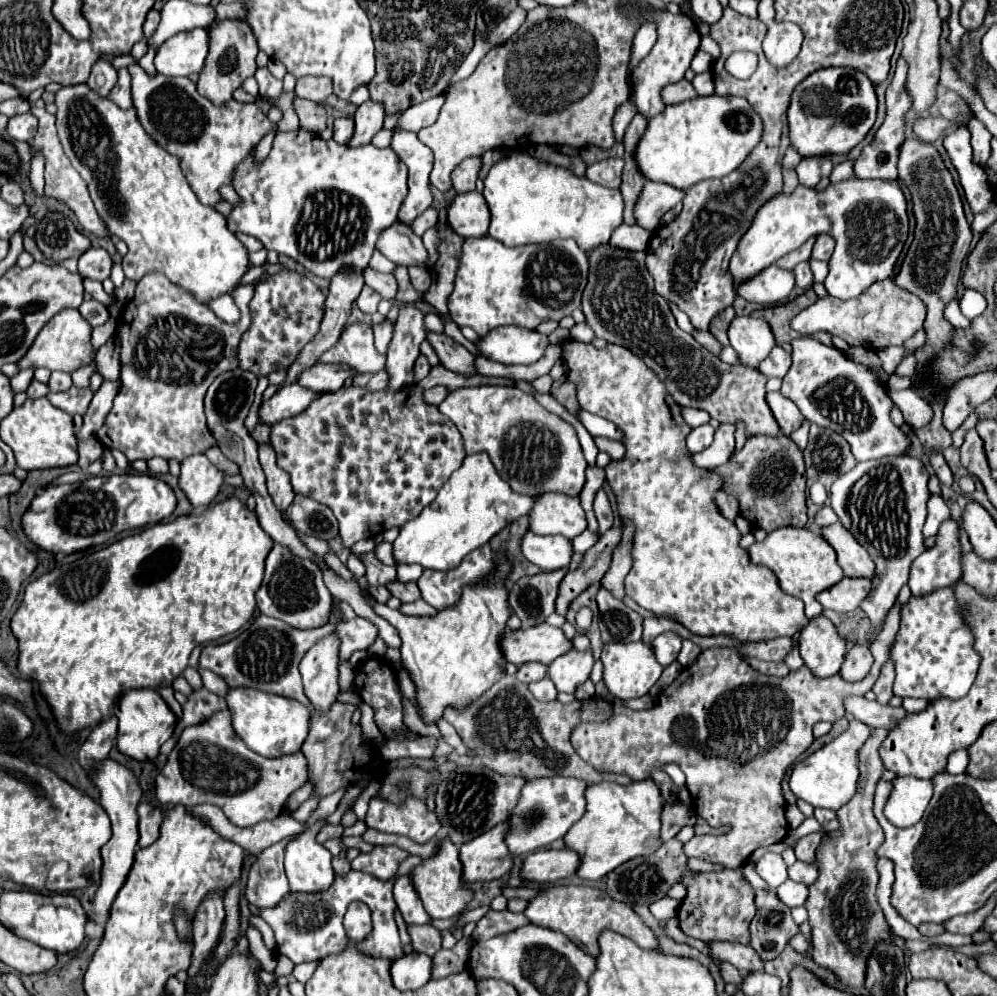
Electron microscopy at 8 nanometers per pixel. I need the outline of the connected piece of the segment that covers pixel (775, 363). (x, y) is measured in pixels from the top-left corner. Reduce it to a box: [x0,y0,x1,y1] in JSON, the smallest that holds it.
[757,346,791,378]

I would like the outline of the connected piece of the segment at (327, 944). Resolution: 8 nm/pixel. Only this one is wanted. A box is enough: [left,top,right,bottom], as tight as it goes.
[261,870,401,964]

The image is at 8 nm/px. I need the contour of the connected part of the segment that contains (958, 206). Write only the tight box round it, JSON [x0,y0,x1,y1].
[895,138,971,362]

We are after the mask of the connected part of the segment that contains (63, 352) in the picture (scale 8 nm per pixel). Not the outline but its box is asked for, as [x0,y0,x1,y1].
[19,310,93,374]

